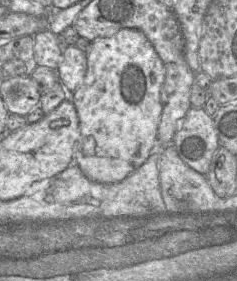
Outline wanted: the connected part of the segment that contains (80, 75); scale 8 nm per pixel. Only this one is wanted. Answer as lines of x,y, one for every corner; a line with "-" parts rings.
67,46
56,68
60,84
72,94
82,84
86,70
86,53
76,46

